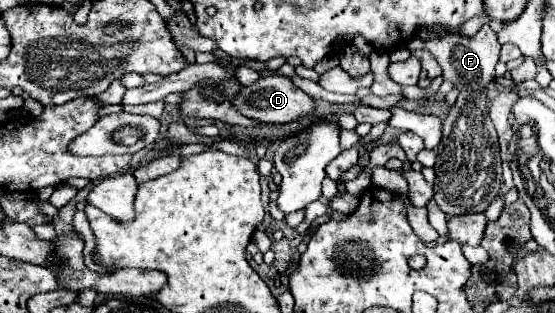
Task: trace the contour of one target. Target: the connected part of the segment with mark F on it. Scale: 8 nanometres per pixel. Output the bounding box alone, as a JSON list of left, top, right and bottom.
[407,25,502,215]

